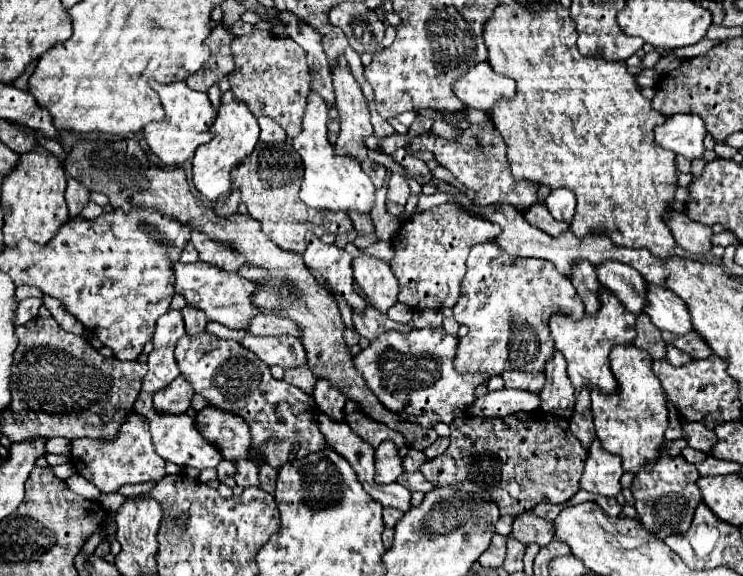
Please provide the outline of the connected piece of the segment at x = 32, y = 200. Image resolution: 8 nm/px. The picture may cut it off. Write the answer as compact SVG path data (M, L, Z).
M40 145L24 153L18 167L10 175L6 175L2 183L2 205L8 207L4 221L4 245L16 247L22 237L28 237L40 245L50 243L58 229L70 219L64 191L66 173L62 163L52 153L48 153Z

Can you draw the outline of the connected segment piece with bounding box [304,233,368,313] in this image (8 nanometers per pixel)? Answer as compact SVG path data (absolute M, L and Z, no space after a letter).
M310 233L306 237L304 263L308 269L320 273L326 279L330 293L342 297L352 311L360 313L368 307L366 301L354 291L352 257L344 249L338 249L336 245L326 245Z

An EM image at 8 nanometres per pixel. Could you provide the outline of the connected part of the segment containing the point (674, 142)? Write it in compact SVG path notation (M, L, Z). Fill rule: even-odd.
M672 115L664 125L656 127L656 143L664 149L694 161L704 155L706 125L698 115Z

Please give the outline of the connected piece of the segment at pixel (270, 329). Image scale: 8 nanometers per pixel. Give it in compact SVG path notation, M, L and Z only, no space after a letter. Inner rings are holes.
M256 315L256 319L250 319L246 331L250 335L294 335L300 337L296 323L290 319L274 317L274 315Z

